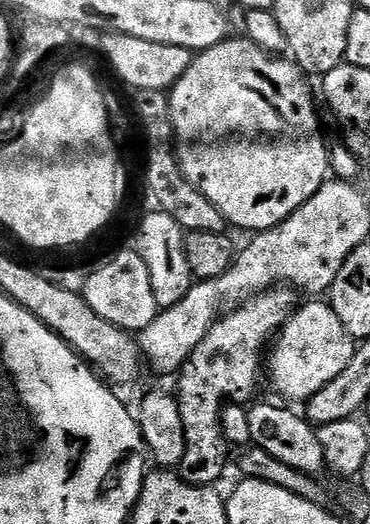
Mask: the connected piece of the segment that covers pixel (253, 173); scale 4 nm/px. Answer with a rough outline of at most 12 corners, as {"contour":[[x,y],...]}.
{"contour":[[250,39],[169,88],[187,181],[249,233],[330,170],[307,76]]}

